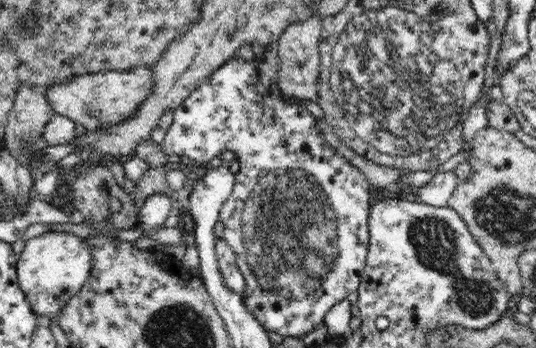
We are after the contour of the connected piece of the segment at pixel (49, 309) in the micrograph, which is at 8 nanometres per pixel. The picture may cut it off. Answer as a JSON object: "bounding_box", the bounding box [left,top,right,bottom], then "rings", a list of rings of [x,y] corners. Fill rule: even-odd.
{"bounding_box":[16,230,92,324],"rings":[[[48,230],[40,236],[25,241],[24,249],[18,259],[16,274],[30,309],[34,311],[36,317],[40,318],[40,324],[49,323],[49,317],[53,321],[57,320],[60,310],[80,291],[83,283],[90,277],[90,267],[92,267],[92,250],[88,242],[78,239],[76,234]]]}

